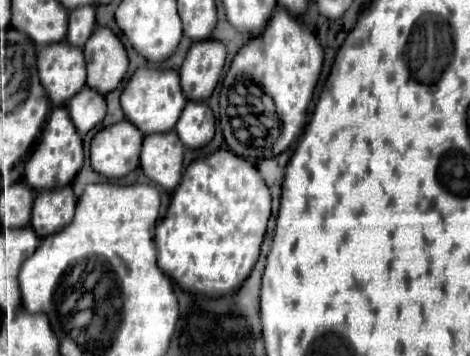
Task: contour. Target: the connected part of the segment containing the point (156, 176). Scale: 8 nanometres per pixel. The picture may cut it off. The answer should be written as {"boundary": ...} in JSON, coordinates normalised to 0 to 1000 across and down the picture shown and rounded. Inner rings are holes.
{"boundary":[[[374,368],[357,374],[323,374],[306,385],[298,469],[306,492],[353,537],[370,537],[387,497],[387,447],[391,447],[391,407]]]}

